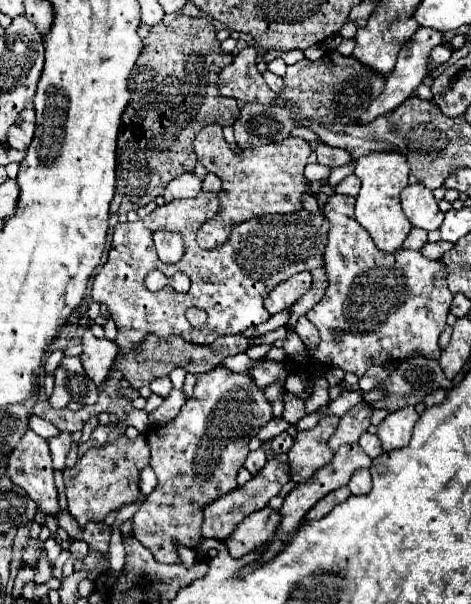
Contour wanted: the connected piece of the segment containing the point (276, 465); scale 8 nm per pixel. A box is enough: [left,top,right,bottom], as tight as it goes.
[201,442,289,540]

